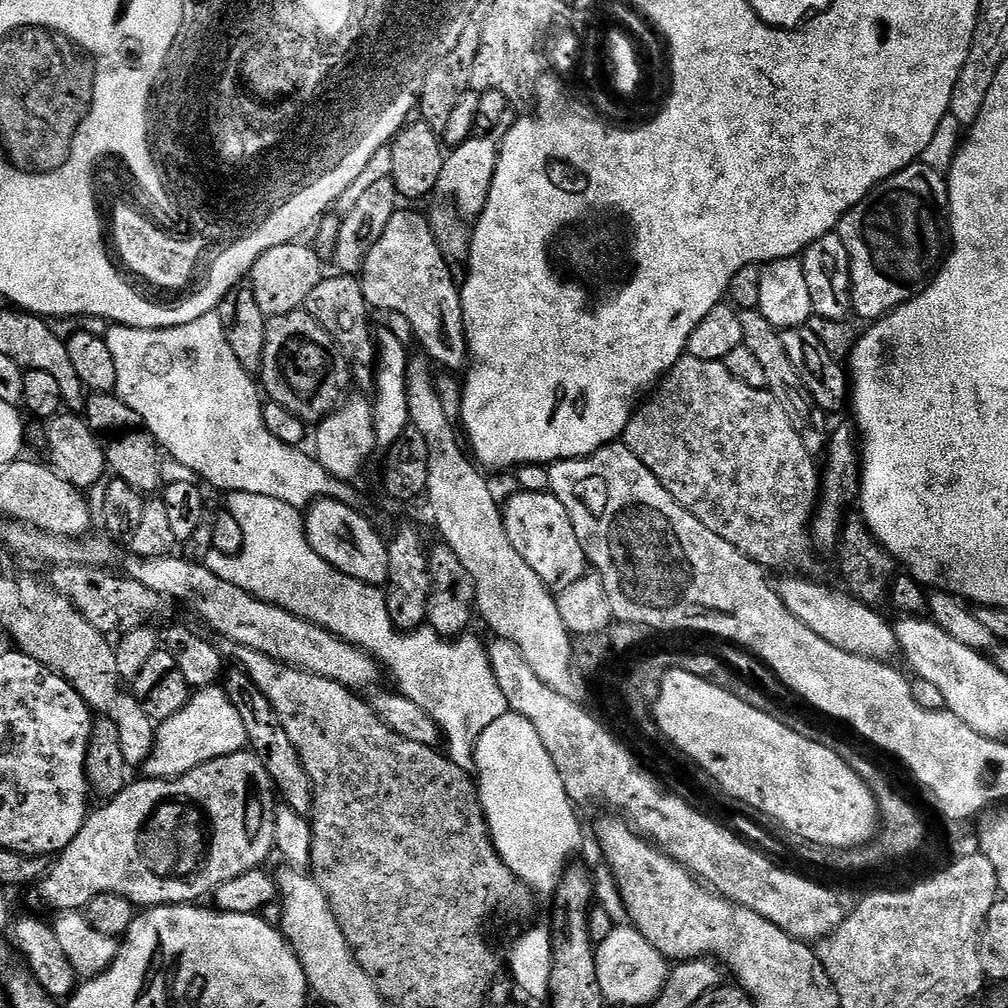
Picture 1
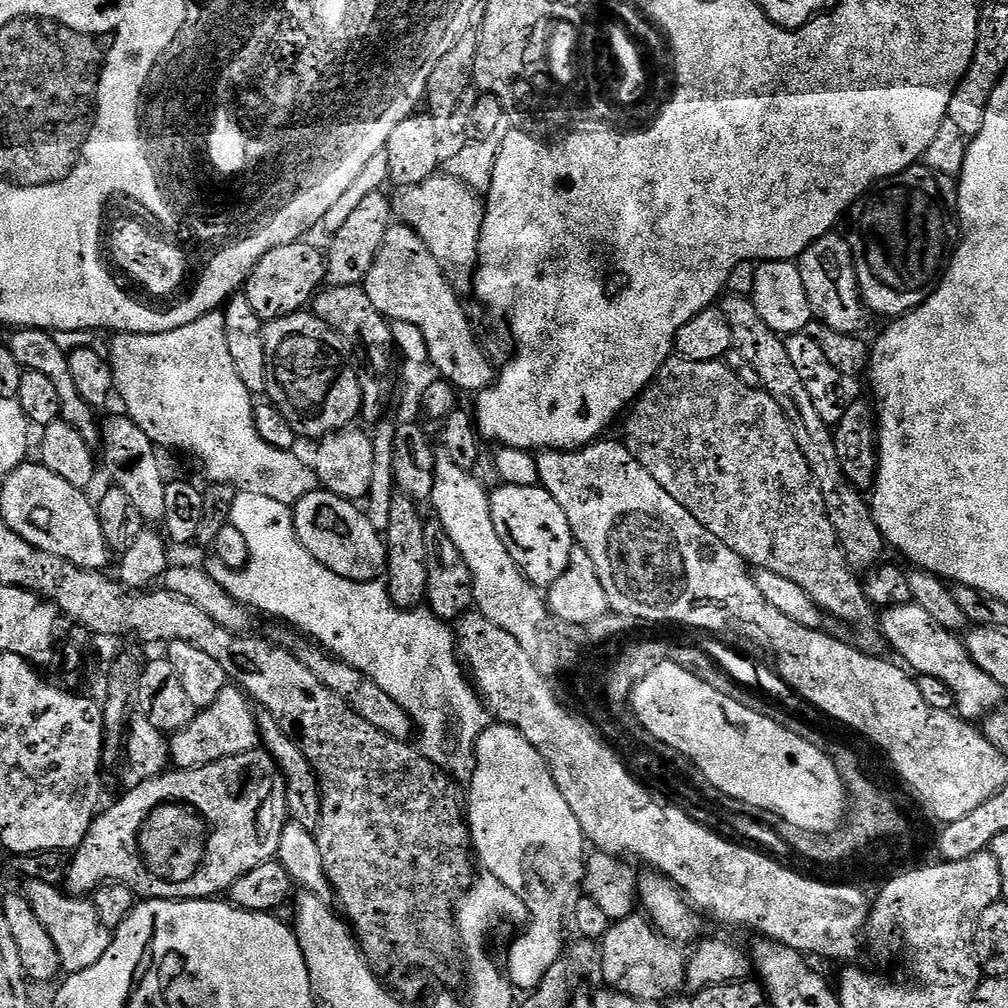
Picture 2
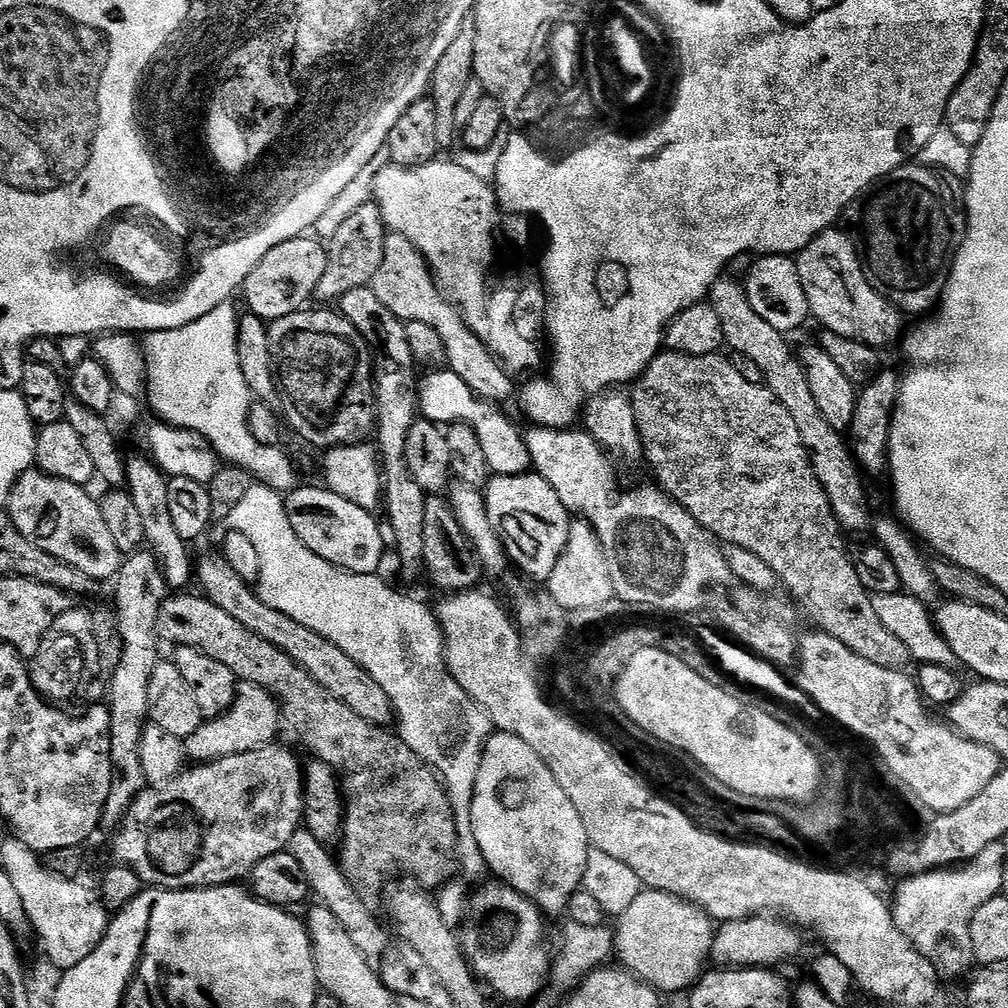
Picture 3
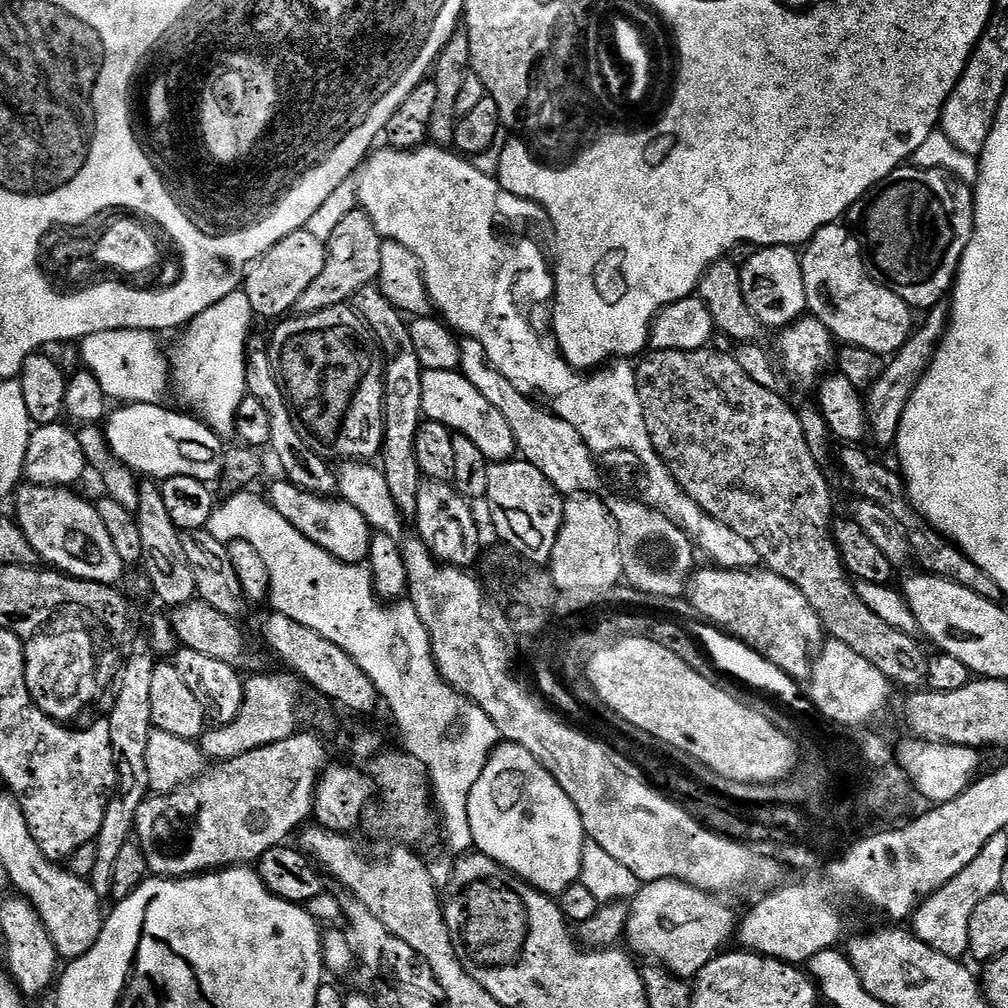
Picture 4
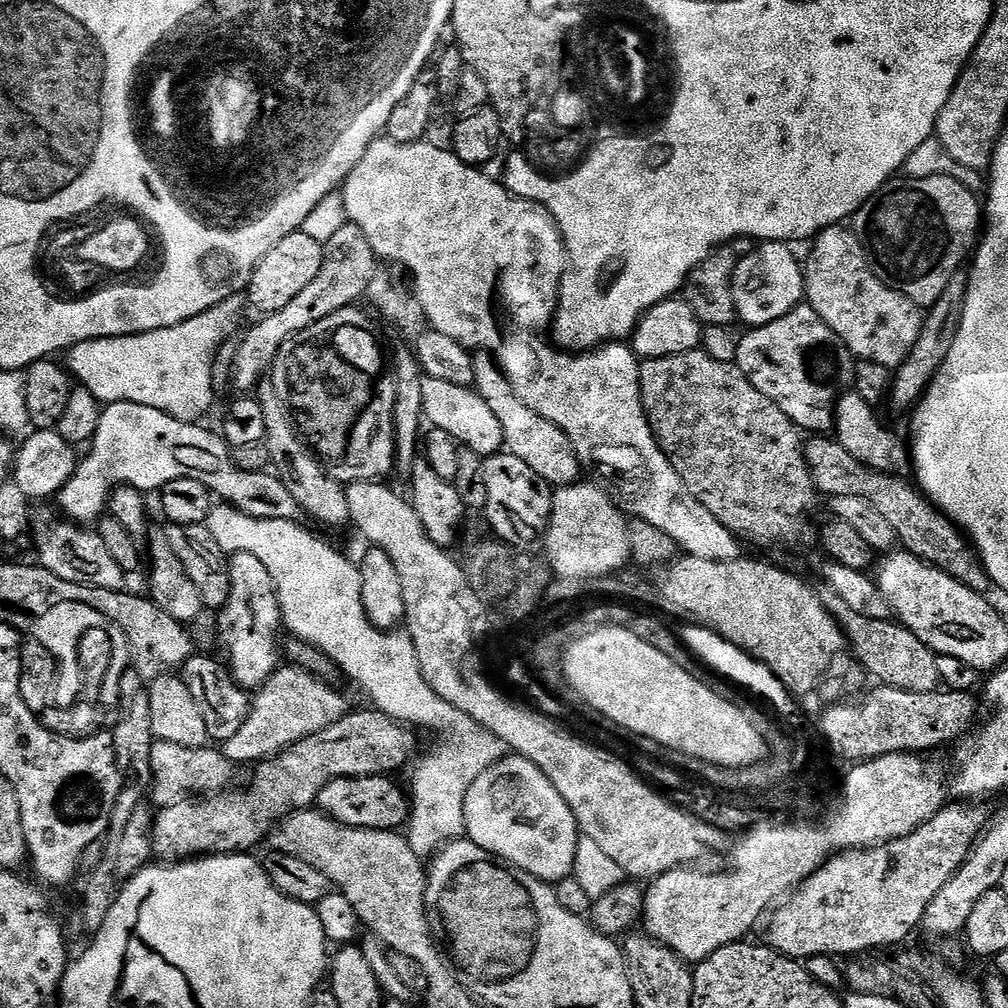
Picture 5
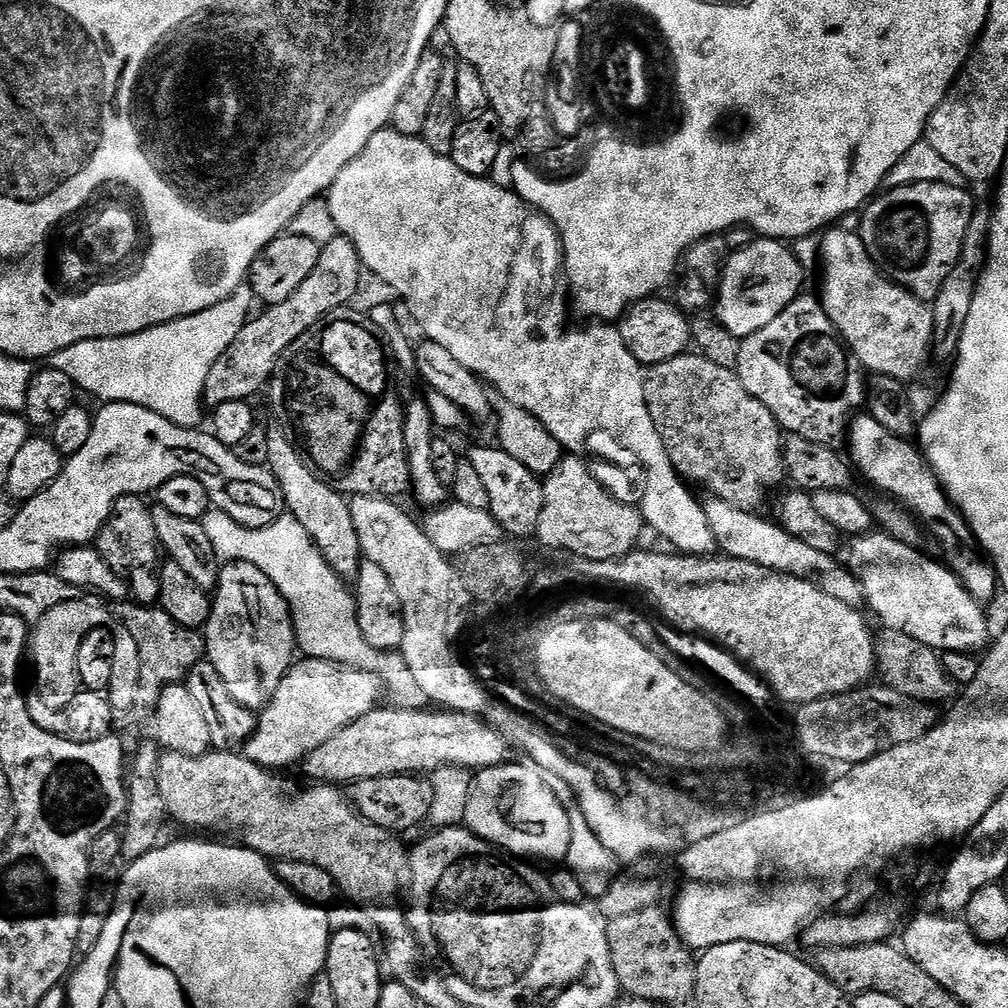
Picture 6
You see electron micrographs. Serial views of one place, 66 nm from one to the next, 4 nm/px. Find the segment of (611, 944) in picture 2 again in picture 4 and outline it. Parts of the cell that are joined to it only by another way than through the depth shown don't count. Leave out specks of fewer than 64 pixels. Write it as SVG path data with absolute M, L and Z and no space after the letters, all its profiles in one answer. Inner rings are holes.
M681 880L647 881L630 901L627 947L637 957L645 956L648 962L677 978L694 978L737 931L738 916L724 904L727 903L722 902L721 897L698 890Z

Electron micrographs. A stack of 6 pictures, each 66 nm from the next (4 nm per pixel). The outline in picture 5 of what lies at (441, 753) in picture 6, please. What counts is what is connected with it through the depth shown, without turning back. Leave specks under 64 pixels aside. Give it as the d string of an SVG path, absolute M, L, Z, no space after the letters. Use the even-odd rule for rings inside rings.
M349 711L347 716L334 722L326 730L299 740L277 756L259 761L254 768L256 773L252 776L252 785L245 792L232 790L227 794L213 795L211 798L185 798L169 808L160 808L152 822L152 851L155 859L160 862L176 862L181 858L195 856L251 853L256 850L252 848L269 839L270 833L285 816L298 812L301 808L313 807L318 793L334 778L396 774L408 759L411 761L417 755L415 735L417 736L415 731L409 730L398 720L392 720L385 712Z

